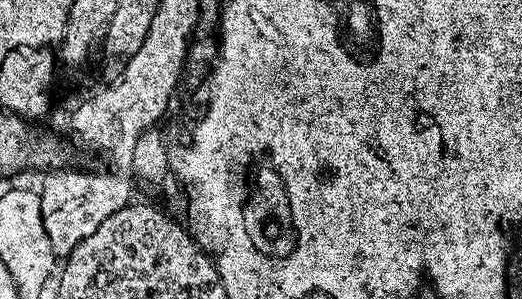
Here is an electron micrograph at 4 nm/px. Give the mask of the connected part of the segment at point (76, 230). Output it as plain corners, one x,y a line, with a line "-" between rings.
56,169
44,183
44,191
39,192
40,208
44,217
44,228
52,245
53,256
67,257
86,237
118,209
133,202
131,178
116,173
90,173
88,171
60,171

